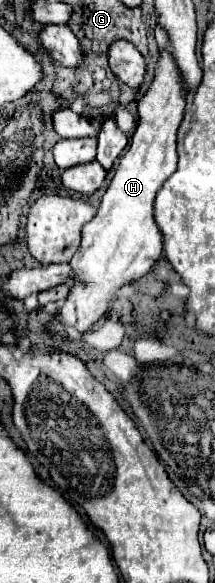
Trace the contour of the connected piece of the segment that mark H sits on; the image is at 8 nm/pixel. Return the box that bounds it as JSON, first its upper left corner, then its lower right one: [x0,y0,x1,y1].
[48,49,188,337]

